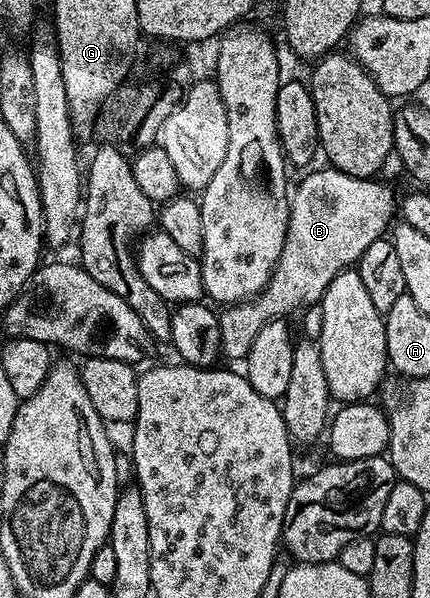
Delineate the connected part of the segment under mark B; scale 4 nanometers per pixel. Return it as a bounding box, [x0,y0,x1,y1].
[218,167,396,361]

